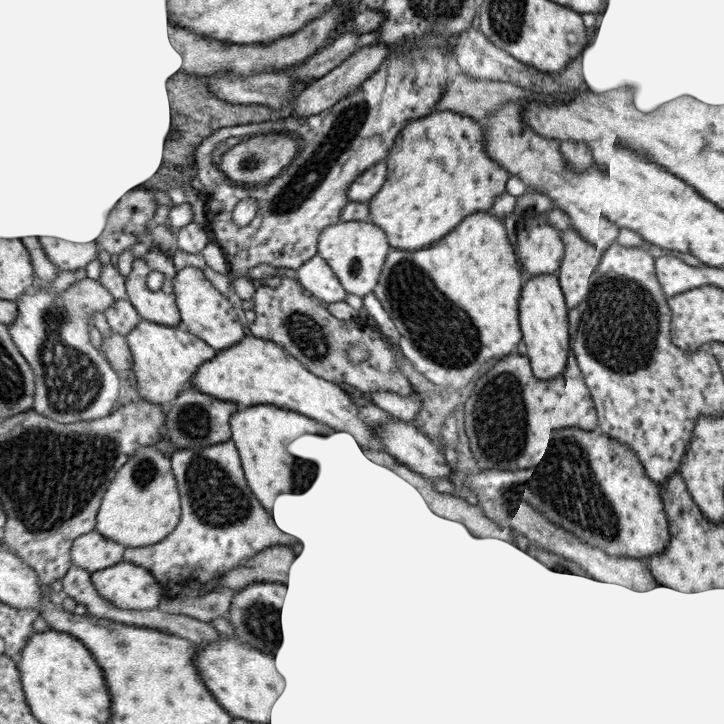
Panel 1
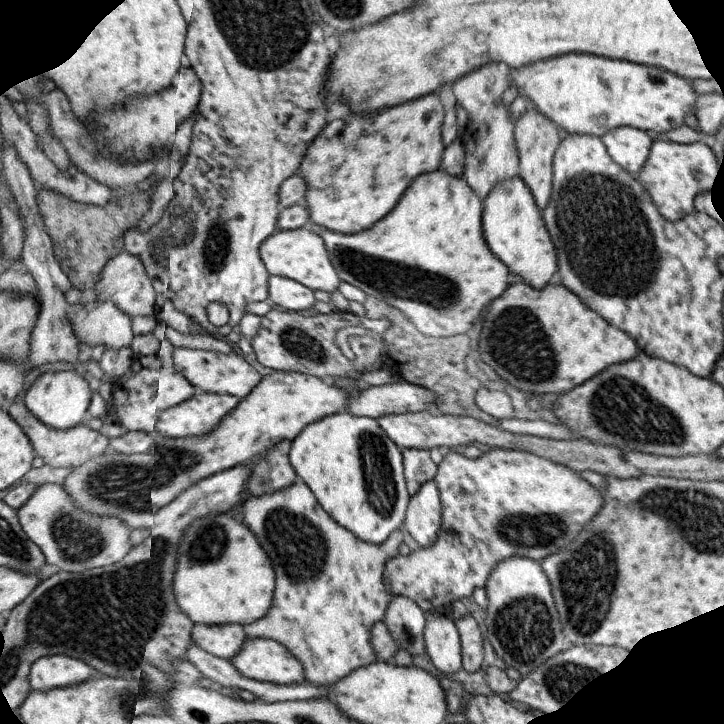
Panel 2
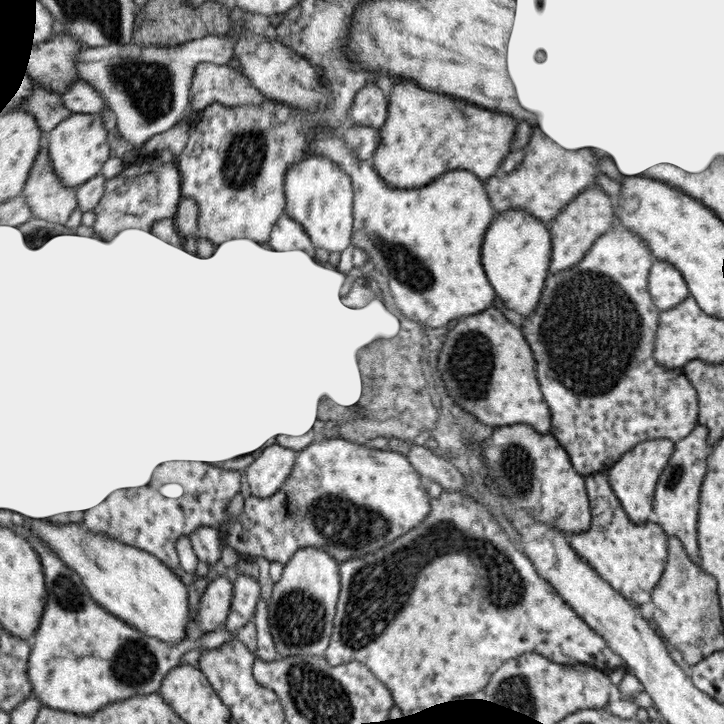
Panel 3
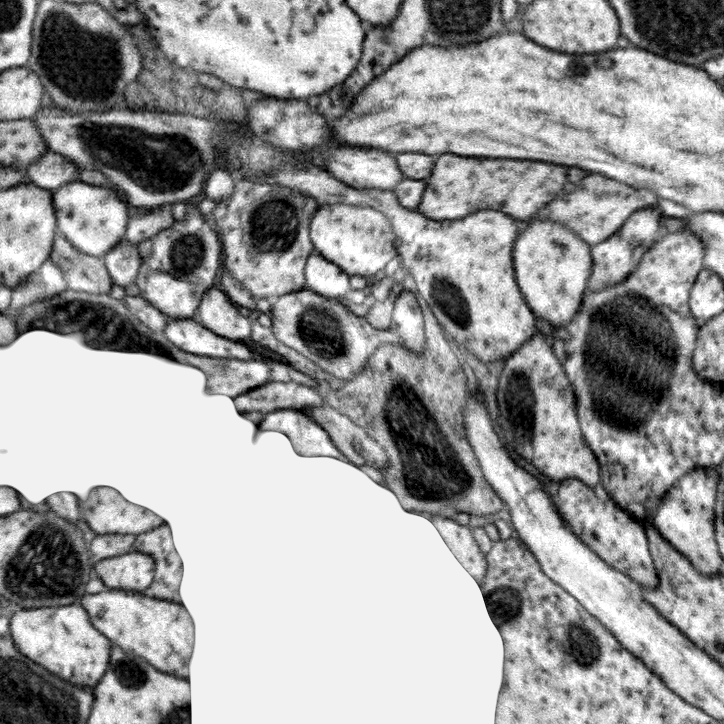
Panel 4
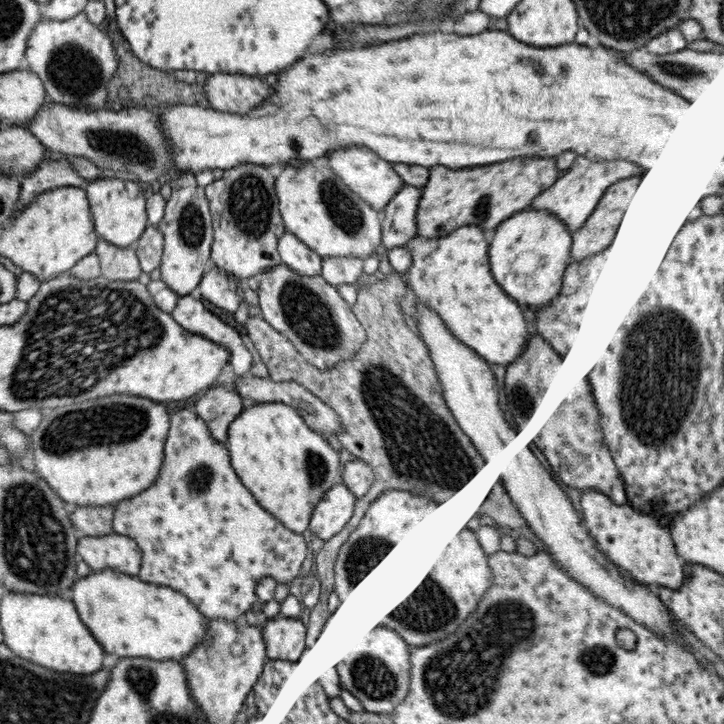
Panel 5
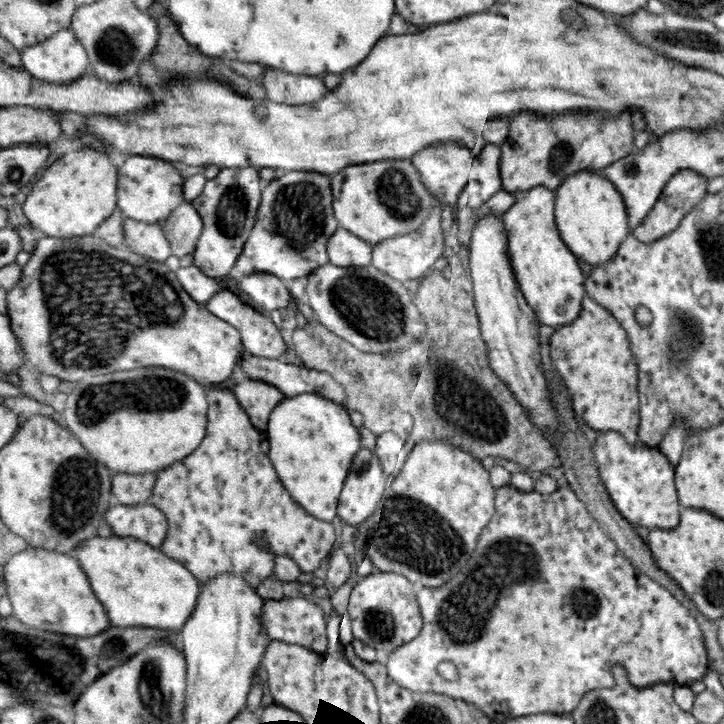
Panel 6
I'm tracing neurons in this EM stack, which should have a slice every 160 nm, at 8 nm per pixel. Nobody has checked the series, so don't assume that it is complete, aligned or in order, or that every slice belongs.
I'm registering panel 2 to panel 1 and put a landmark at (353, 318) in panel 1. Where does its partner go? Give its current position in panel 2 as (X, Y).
(334, 315)

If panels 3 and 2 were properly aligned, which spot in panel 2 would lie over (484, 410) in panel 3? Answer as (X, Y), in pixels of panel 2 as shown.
(566, 368)

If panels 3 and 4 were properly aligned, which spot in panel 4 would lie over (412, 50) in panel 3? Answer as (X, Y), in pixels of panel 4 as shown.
(445, 118)

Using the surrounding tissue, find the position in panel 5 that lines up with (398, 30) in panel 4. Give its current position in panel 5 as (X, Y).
(372, 21)

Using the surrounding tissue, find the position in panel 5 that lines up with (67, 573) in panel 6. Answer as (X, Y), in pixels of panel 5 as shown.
(53, 606)

